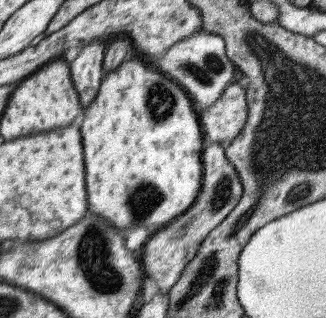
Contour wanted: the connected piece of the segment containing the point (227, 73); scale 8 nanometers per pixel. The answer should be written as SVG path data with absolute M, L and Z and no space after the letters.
M204 29L198 30L196 34L180 40L180 42L176 42L164 54L153 57L151 64L155 70L170 76L186 91L188 97L193 100L198 115L202 110L210 108L222 96L222 92L235 82L235 64L226 54L224 38L210 34Z

